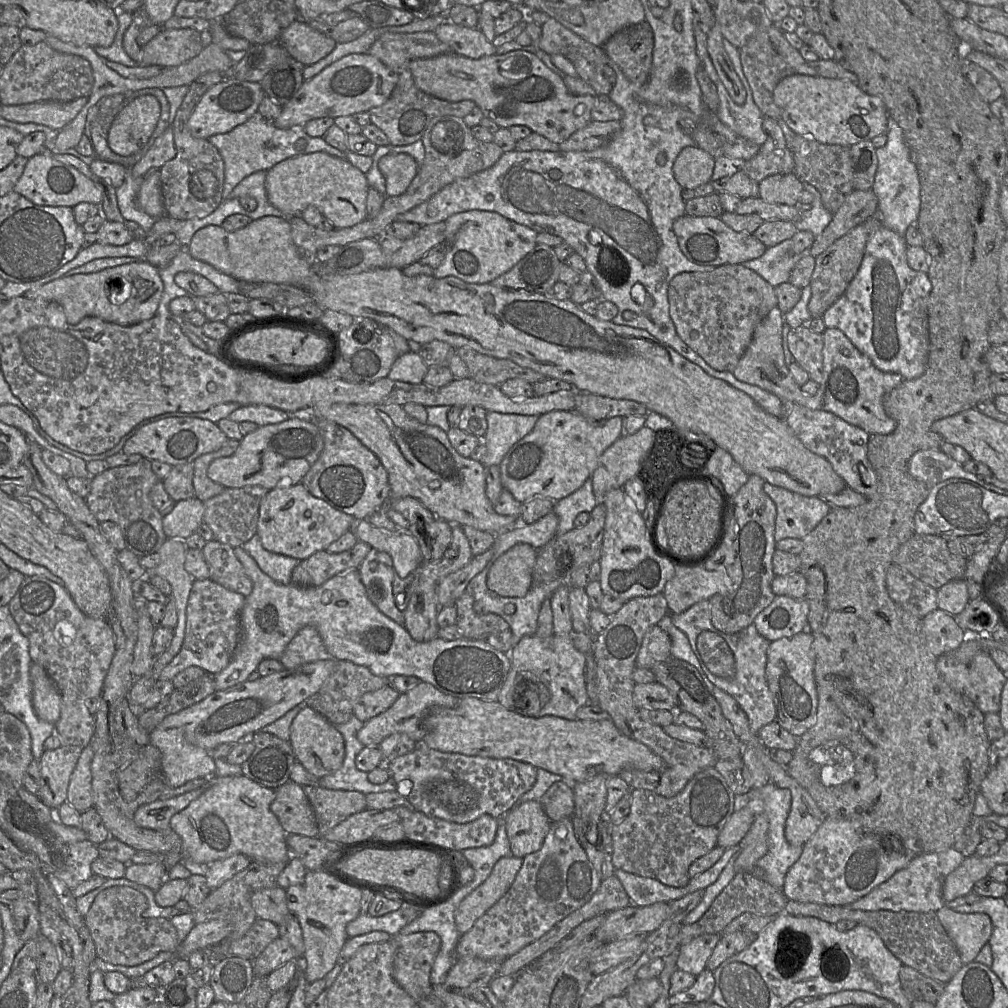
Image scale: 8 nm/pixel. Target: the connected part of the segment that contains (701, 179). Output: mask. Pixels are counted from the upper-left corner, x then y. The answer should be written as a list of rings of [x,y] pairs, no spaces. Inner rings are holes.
[[[698,147],[684,148],[673,165],[673,175],[683,189],[696,189],[712,181],[715,158]]]

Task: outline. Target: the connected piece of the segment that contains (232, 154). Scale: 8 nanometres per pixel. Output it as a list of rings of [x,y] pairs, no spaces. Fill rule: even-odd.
[[[258,112],[249,118],[245,123],[240,124],[233,128],[231,131],[224,134],[215,134],[208,138],[211,144],[213,144],[219,151],[223,162],[224,162],[224,186],[223,186],[223,199],[229,197],[233,189],[247,176],[254,172],[265,170],[270,170],[274,165],[279,162],[289,159],[290,156],[300,153],[299,155],[304,155],[304,152],[295,152],[293,145],[303,138],[307,142],[307,132],[303,128],[289,128],[281,129],[276,127],[271,121],[263,118]]]

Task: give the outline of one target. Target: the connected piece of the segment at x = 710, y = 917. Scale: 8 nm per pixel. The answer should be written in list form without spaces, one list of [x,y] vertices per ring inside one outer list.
[[[737,872],[697,922],[682,926],[679,932],[679,947],[701,935],[720,934],[726,926],[743,913],[752,913],[759,916],[778,916],[784,913],[788,901],[783,890],[773,887],[750,872]]]

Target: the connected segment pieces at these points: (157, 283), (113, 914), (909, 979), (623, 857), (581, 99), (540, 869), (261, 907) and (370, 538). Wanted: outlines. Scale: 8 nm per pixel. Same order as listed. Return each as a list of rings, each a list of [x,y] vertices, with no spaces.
[[[135,261],[95,273],[65,275],[38,289],[27,291],[24,296],[59,303],[71,325],[79,323],[87,316],[93,316],[121,326],[130,326],[157,314],[163,290],[159,269],[146,261]]]
[[[111,886],[101,891],[84,916],[84,923],[93,939],[97,957],[115,965],[137,966],[161,952],[176,951],[180,944],[177,931],[170,920],[161,917],[143,918],[146,897],[128,886]]]
[[[903,965],[899,972],[901,988],[911,1001],[935,1004],[944,991],[945,984],[928,978],[915,969]]]
[[[707,767],[698,772],[674,797],[666,798],[649,790],[631,789],[630,813],[611,829],[614,868],[653,878],[671,887],[686,886],[690,881],[690,865],[717,846],[718,835],[734,812],[734,798],[735,794],[715,767]]]
[[[525,50],[496,53],[478,59],[449,52],[412,60],[410,70],[416,86],[423,92],[450,102],[471,100],[482,110],[485,118],[491,119],[500,128],[527,126],[532,132],[557,144],[561,144],[591,122],[591,112],[596,104],[595,96],[571,94],[561,76],[549,69],[536,54]]]
[[[564,818],[551,822],[541,849],[523,857],[523,864],[506,894],[477,919],[468,932],[460,936],[455,950],[455,960],[462,957],[505,960],[542,937],[556,923],[587,903],[600,883],[601,880],[594,866],[574,833],[572,819]]]
[[[279,886],[254,892],[251,896],[251,905],[258,918],[269,920],[274,924],[282,923],[282,920],[290,913],[285,889]]]
[[[362,519],[354,521],[352,532],[358,541],[388,553],[392,558],[395,571],[401,578],[416,574],[423,562],[418,543],[407,530],[391,532],[384,528],[375,527],[367,519]]]

